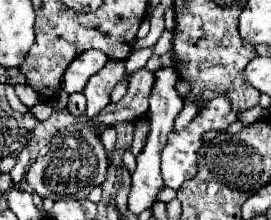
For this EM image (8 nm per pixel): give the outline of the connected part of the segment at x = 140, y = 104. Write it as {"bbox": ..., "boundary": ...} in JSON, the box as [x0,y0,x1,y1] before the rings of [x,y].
{"bbox":[96,67,154,125],"boundary":[[[144,67],[134,71],[130,77],[128,93],[118,103],[110,103],[108,107],[104,107],[104,111],[98,113],[96,121],[114,125],[118,119],[130,119],[130,121],[140,119],[140,115],[148,111],[148,97],[152,85],[154,85],[154,73],[150,73]]]}

